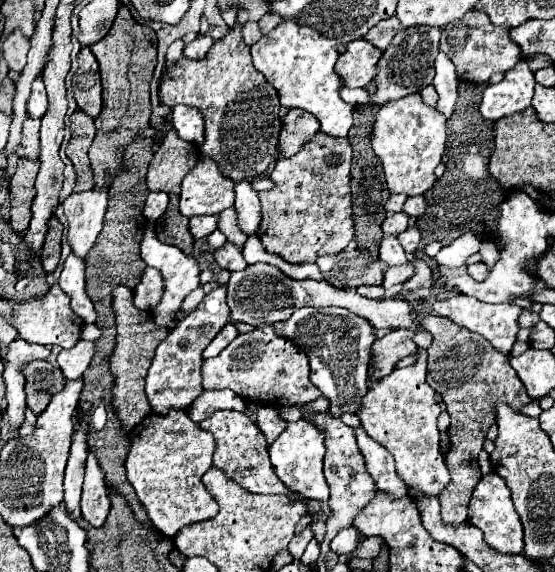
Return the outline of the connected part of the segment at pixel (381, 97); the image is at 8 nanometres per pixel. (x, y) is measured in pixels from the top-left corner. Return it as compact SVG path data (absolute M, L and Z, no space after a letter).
M410 26L402 28L392 44L386 48L380 64L378 64L378 76L376 82L376 94L364 92L364 88L340 88L340 98L348 104L386 104L390 100L404 98L408 94L420 92L424 86L432 84L434 78L434 60L438 56L438 40L440 40L440 28L434 26Z

